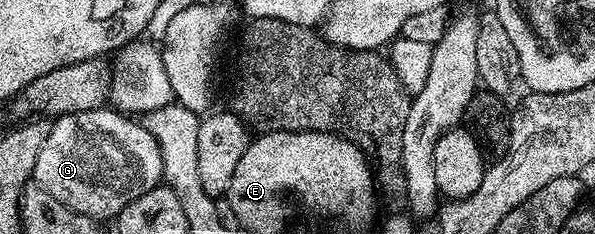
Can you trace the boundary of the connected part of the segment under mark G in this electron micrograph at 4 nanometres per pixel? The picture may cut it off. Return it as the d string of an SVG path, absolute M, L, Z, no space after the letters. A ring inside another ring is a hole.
M110 106L57 117L51 123L44 146L40 146L40 158L36 158L33 183L39 184L48 190L52 198L64 202L64 206L80 214L95 218L117 217L124 206L140 198L140 194L148 194L148 190L159 187L164 180L162 155L156 138L141 123L132 120L135 119Z

